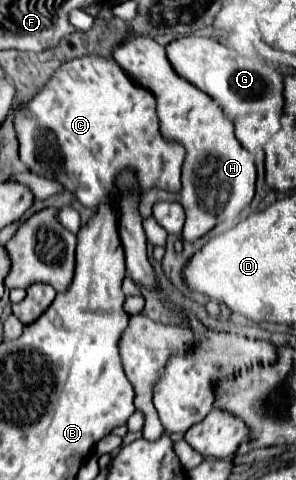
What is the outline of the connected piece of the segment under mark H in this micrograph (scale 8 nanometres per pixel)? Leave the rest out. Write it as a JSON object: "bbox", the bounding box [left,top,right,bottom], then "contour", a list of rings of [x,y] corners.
{"bbox":[113,37,255,241],"contour":[[[129,37],[121,47],[113,51],[115,61],[129,71],[147,91],[155,95],[157,117],[161,135],[167,141],[185,147],[183,163],[183,189],[179,193],[165,193],[161,189],[147,189],[141,193],[139,213],[141,217],[151,215],[151,207],[157,201],[175,201],[185,209],[185,231],[183,239],[195,241],[209,233],[215,225],[227,217],[237,217],[255,195],[255,159],[239,145],[233,133],[233,121],[221,111],[221,107],[193,83],[177,77],[171,67],[165,47],[157,45],[151,37]]]}

